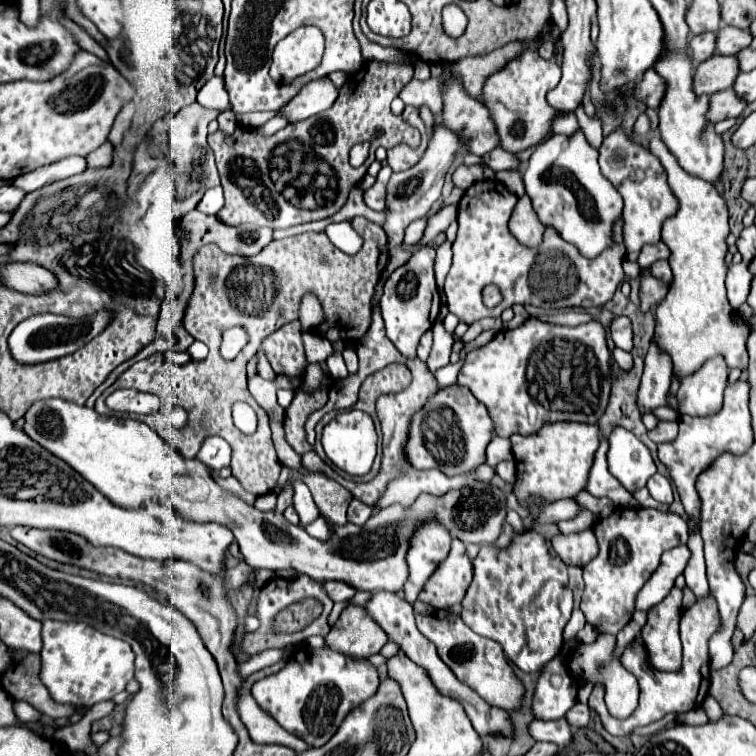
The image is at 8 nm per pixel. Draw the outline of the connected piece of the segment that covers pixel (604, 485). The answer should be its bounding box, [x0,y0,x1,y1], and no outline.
[585,442,637,508]

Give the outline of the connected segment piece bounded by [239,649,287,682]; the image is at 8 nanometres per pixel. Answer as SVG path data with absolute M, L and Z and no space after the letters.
M268 649L262 651L259 654L252 656L249 660L240 663L239 674L241 674L241 677L245 682L252 673L279 662L286 655L287 652L282 649Z

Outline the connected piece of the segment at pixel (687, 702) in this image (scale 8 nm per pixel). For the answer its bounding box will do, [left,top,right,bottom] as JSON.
[589,596,719,736]

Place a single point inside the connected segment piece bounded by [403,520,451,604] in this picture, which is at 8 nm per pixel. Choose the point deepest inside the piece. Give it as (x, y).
(429, 545)

